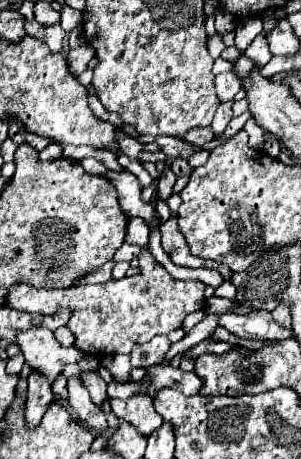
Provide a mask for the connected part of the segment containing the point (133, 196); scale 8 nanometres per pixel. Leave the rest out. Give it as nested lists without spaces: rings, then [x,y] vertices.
[[[108,170],[104,174],[116,188],[118,192],[118,200],[120,200],[120,208],[126,212],[126,216],[140,216],[146,222],[150,222],[150,218],[154,216],[154,208],[148,202],[142,202],[140,192],[142,186],[138,182],[138,178],[130,172],[114,172]]]

